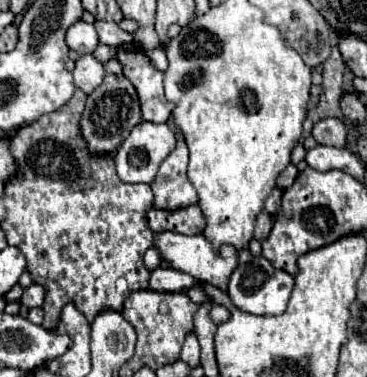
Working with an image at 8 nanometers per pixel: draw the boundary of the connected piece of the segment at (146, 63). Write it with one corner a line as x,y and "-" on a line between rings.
120,50
116,58
124,66
124,76
130,78
134,88
138,90
138,98
142,104
142,118
148,122
166,122
172,112
172,104
164,98
164,72
156,70
150,60
134,50

